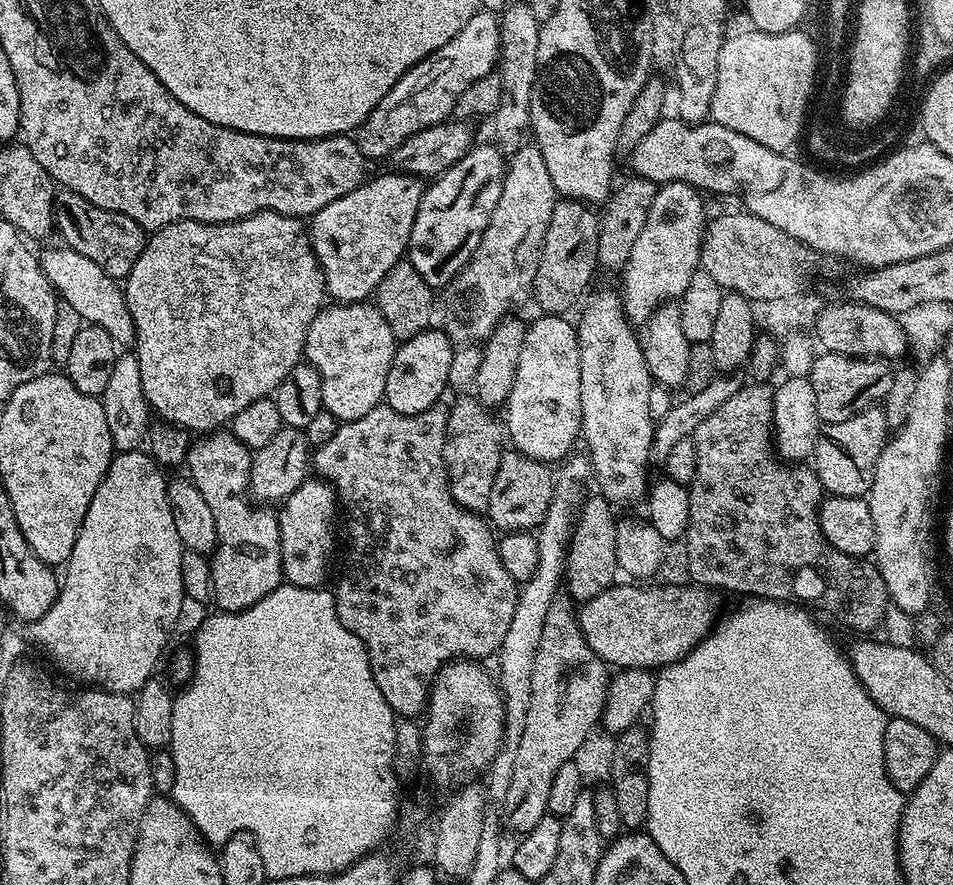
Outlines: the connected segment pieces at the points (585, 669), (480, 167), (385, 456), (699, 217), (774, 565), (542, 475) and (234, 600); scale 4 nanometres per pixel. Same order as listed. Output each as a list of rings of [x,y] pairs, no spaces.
[[[564,592],[556,593],[548,606],[542,636],[535,652],[526,725],[504,799],[503,821],[516,833],[529,832],[547,815],[550,787],[559,767],[573,759],[575,752],[593,735],[593,727],[597,727],[603,717],[609,679],[607,665],[590,650],[581,632],[571,597]]]
[[[477,143],[457,164],[425,187],[410,230],[406,259],[433,290],[447,289],[448,283],[470,262],[490,222],[490,214],[498,206],[498,198],[502,198],[505,167],[505,153],[495,143]]]
[[[443,403],[427,408],[422,414],[398,414],[398,410],[381,406],[370,410],[370,414],[362,414],[362,418],[341,423],[339,430],[322,447],[314,452],[314,472],[319,479],[329,485],[336,494],[336,499],[348,511],[352,525],[348,528],[348,540],[352,543],[352,561],[340,580],[340,585],[334,588],[336,597],[336,613],[346,626],[364,643],[368,651],[370,670],[374,674],[374,682],[378,682],[378,690],[386,698],[393,712],[400,718],[416,718],[428,707],[428,693],[440,669],[450,660],[461,658],[484,658],[496,654],[500,643],[510,629],[511,619],[514,618],[517,602],[518,585],[510,574],[502,567],[502,558],[498,558],[497,537],[490,527],[489,521],[483,515],[466,510],[454,502],[448,485],[448,475],[444,465],[444,439],[448,433],[448,408]]]
[[[685,180],[661,184],[654,194],[654,202],[650,202],[650,214],[646,214],[646,226],[642,226],[642,234],[634,241],[634,250],[630,250],[630,258],[622,270],[624,288],[622,287],[622,303],[626,318],[633,326],[647,325],[661,304],[679,301],[686,290],[690,278],[700,268],[700,247],[704,241],[706,215],[704,216],[704,200],[700,189],[693,188]]]
[[[748,382],[745,383],[736,394],[726,399],[726,402],[722,402],[722,406],[714,410],[712,414],[698,428],[694,435],[694,443],[696,446],[696,457],[698,458],[698,466],[694,470],[694,478],[692,479],[691,485],[688,488],[688,497],[690,498],[690,522],[688,523],[688,530],[686,533],[686,541],[688,540],[688,572],[693,581],[697,585],[713,590],[719,590],[721,593],[724,592],[741,592],[744,598],[759,598],[762,600],[779,600],[781,602],[803,602],[805,605],[813,606],[817,604],[820,608],[825,608],[830,615],[836,620],[841,620],[848,628],[853,628],[854,631],[860,632],[856,634],[868,634],[871,628],[879,629],[884,623],[884,615],[888,612],[890,607],[890,601],[888,598],[888,591],[886,590],[886,582],[882,582],[882,574],[876,568],[875,563],[871,559],[861,558],[859,556],[851,556],[850,554],[842,554],[842,550],[834,550],[834,546],[830,546],[830,542],[822,534],[820,529],[820,506],[822,503],[822,497],[825,495],[824,487],[820,484],[820,479],[817,478],[815,471],[808,466],[793,466],[788,462],[781,462],[778,459],[777,453],[774,451],[774,433],[772,430],[772,411],[774,410],[774,398],[772,397],[774,388],[771,383],[768,382]]]
[[[506,450],[501,454],[486,513],[493,529],[506,533],[526,532],[540,527],[554,495],[554,472],[548,468],[551,467],[545,461],[535,460],[515,450]]]
[[[217,430],[211,434],[205,435],[203,438],[191,445],[188,450],[188,458],[186,461],[187,475],[190,477],[196,489],[202,494],[202,498],[206,498],[207,504],[210,506],[210,511],[214,513],[214,524],[218,526],[218,538],[216,539],[216,550],[211,553],[210,563],[212,565],[212,600],[215,607],[221,612],[240,612],[244,608],[254,606],[254,602],[258,602],[262,598],[266,598],[266,594],[273,592],[277,586],[284,580],[284,571],[282,570],[282,550],[280,549],[280,522],[275,511],[271,512],[271,507],[257,506],[255,503],[248,504],[250,501],[250,493],[248,491],[248,483],[250,482],[250,466],[252,465],[252,452],[242,442],[238,442],[238,438],[234,438],[231,431]]]

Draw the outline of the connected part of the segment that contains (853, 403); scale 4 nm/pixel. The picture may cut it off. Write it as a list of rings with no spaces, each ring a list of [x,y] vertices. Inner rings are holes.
[[[821,351],[812,361],[812,371],[807,377],[814,386],[814,402],[824,424],[846,422],[863,408],[871,408],[883,401],[884,395],[891,386],[893,369],[889,361],[879,358],[861,358],[843,356],[837,352]]]

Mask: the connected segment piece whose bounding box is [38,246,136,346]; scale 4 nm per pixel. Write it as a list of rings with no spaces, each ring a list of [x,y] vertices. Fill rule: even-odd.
[[[67,246],[59,247],[48,248],[38,256],[40,268],[52,283],[57,297],[63,303],[74,306],[84,324],[102,326],[102,330],[106,330],[106,334],[110,334],[110,338],[114,338],[117,345],[135,345],[136,327],[134,318],[130,318],[130,310],[126,306],[123,287],[113,277],[108,276],[106,270],[98,266],[98,262],[90,262],[90,258]]]

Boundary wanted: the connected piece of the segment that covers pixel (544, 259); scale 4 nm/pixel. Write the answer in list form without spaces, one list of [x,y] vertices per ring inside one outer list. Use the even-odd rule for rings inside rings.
[[[557,199],[546,238],[542,242],[538,274],[532,283],[531,295],[541,313],[567,313],[567,308],[574,307],[576,303],[579,305],[582,297],[589,291],[588,283],[591,282],[592,275],[598,272],[596,259],[599,225],[600,217],[595,207],[585,204],[583,200]]]

